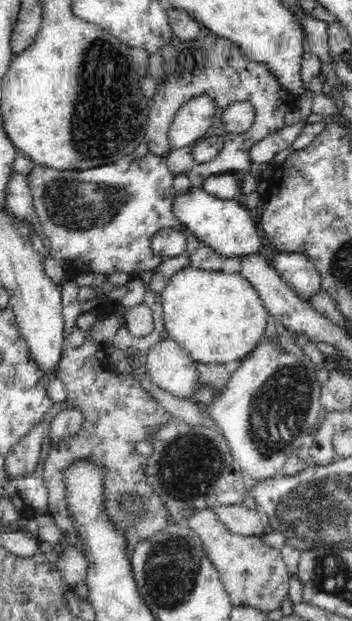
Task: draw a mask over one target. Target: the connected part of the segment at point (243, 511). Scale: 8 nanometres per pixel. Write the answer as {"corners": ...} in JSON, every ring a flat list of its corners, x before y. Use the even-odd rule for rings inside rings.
{"corners":[[214,506,211,510,232,534,261,536,264,532,259,511,248,510,244,506]]}

